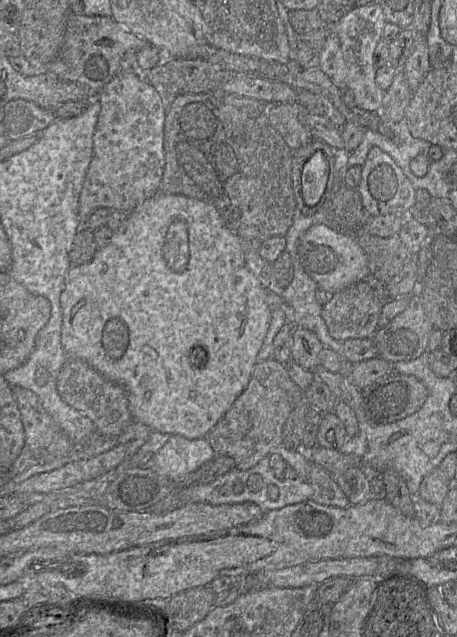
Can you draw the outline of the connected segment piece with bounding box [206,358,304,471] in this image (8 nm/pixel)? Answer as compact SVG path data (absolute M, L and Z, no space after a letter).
M272 358L257 362L245 390L236 398L233 405L207 434L215 456L233 458L235 467L245 471L255 466L268 455L271 448L282 444L282 431L291 411L304 401L303 391L288 375L284 365Z

